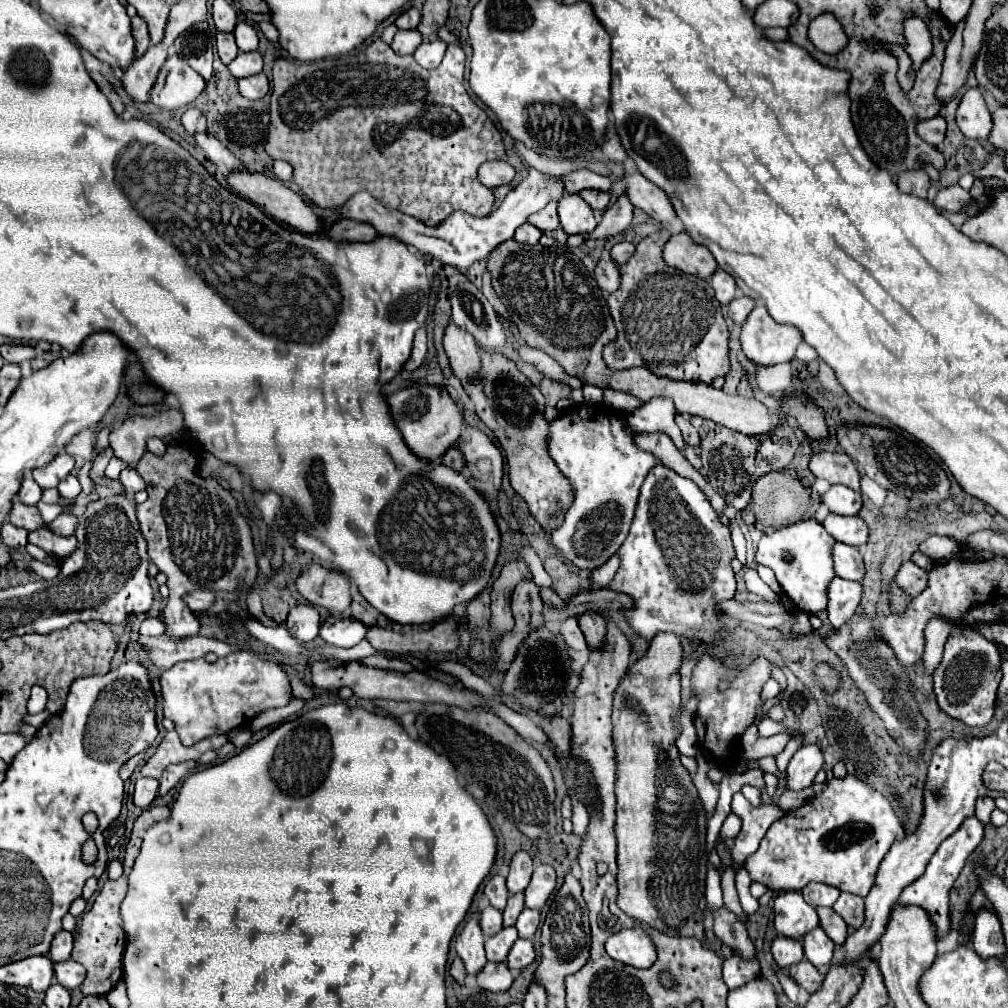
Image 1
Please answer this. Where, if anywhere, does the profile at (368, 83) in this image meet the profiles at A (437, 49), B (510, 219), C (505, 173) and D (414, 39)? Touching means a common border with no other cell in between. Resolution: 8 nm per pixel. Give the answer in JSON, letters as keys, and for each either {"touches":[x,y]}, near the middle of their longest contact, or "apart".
{"A":{"touches":[430,68]},"B":{"touches":[412,215]},"C":{"touches":[480,166]},"D":{"touches":[397,53]}}

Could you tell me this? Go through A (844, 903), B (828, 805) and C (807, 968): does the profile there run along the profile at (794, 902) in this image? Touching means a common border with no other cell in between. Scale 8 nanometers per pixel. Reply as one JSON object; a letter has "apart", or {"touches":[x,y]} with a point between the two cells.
{"A":"apart","B":{"touches":[789,890]},"C":"apart"}

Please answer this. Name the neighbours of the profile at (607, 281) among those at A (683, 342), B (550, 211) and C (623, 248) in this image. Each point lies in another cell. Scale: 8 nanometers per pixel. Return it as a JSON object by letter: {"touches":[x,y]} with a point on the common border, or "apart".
{"A":{"touches":[620,282]},"B":"apart","C":{"touches":[613,259]}}

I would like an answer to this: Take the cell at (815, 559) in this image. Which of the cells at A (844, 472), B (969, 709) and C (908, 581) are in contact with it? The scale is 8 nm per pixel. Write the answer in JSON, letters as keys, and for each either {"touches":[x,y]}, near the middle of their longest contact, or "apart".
{"A":"apart","B":"apart","C":"apart"}

